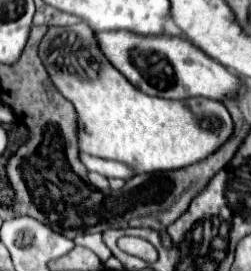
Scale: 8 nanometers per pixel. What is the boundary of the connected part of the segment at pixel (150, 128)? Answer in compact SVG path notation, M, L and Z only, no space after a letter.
M76 23L70 27L50 27L40 43L40 59L44 61L52 83L76 107L80 151L108 161L120 161L132 167L134 175L176 171L200 163L212 153L216 153L216 149L220 149L224 141L228 141L234 133L234 121L222 103L204 101L202 111L202 105L194 105L194 109L190 109L188 101L158 99L136 89L132 83L126 81L122 73L116 71L116 67L108 61L108 57L104 57L94 31L86 23Z

